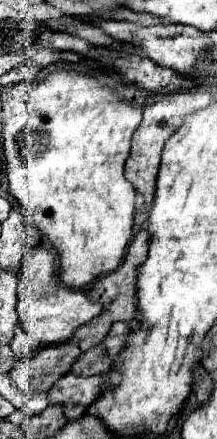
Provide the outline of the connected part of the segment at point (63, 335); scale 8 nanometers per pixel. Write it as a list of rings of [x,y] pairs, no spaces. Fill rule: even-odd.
[[[34,248],[32,258],[28,254],[20,264],[20,284],[18,284],[18,324],[20,328],[32,336],[40,346],[54,346],[66,342],[78,326],[90,322],[102,312],[100,304],[92,304],[86,292],[68,290],[54,274],[54,256],[46,248]]]

